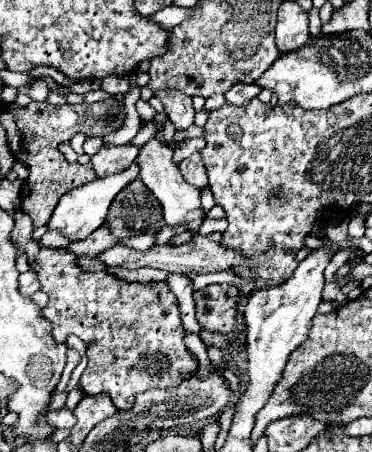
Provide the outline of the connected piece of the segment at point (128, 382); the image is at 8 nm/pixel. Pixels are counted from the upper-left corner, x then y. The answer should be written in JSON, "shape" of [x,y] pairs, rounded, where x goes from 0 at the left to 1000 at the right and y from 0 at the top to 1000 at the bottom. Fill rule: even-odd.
{"shape":[[[110,549],[94,571],[94,602],[110,642],[132,655],[116,699],[137,712],[137,743],[148,757],[175,757],[185,739],[207,739],[234,761],[239,805],[212,841],[223,867],[288,867],[320,907],[347,907],[374,867],[401,858],[465,863],[530,819],[524,788],[492,761],[497,726],[481,704],[481,677],[444,624],[331,624],[293,602],[228,602],[207,588],[207,566],[169,549]]]}

